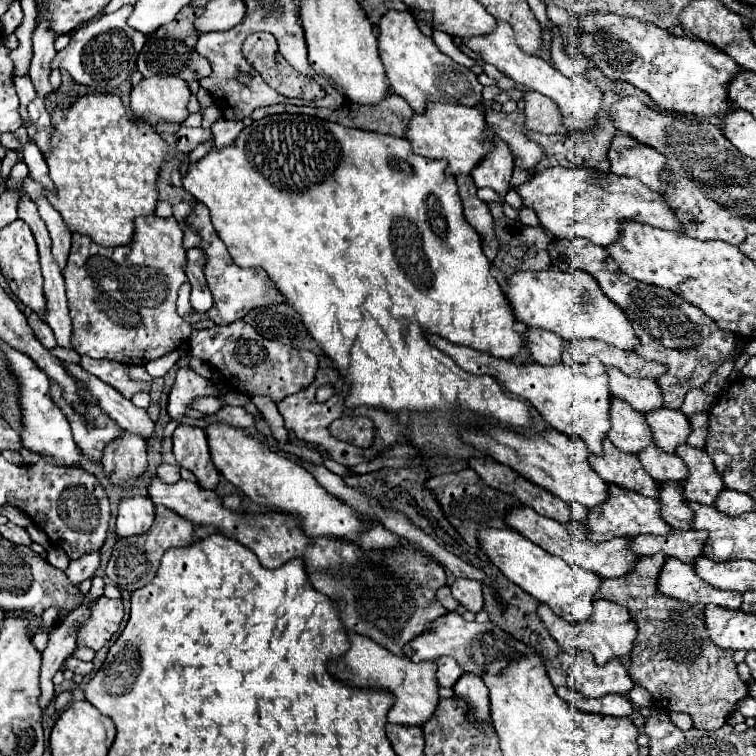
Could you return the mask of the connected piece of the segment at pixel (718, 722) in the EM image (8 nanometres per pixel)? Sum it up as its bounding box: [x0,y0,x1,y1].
[596,556,748,730]

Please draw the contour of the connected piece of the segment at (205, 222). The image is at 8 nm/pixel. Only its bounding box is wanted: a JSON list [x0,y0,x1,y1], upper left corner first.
[186,202,284,324]

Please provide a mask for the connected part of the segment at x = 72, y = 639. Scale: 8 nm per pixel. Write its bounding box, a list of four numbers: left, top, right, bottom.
[40,602,92,708]

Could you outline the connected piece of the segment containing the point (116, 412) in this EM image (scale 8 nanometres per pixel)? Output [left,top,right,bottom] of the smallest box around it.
[66,364,154,446]

